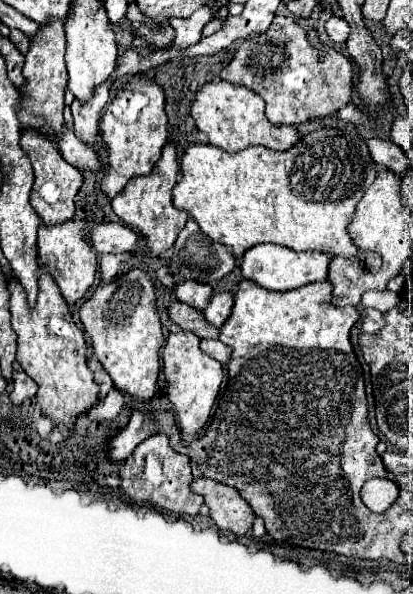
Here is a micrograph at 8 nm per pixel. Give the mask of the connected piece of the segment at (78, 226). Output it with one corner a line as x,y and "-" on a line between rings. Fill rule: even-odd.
65,221
59,225
51,225
51,227
47,227
47,225
39,227
37,251
39,251
41,265
53,277
63,299
69,305
81,301
95,281
97,255
95,255
95,251
91,251
91,245
87,243
87,227
89,227
89,223
85,223
85,221

